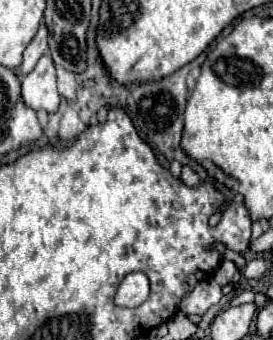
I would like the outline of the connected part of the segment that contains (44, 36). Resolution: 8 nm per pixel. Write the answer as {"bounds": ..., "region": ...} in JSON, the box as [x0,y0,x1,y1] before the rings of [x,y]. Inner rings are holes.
{"bounds":[20,24,48,76],"region":[[[40,24],[40,30],[36,34],[36,38],[28,44],[28,48],[24,50],[24,60],[20,64],[20,74],[26,76],[34,70],[36,62],[48,52],[48,30],[44,24]]]}

